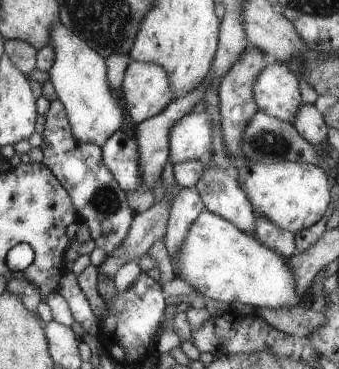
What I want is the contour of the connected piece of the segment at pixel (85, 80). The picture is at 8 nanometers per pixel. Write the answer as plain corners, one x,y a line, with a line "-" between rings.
59,23
49,33
49,45
55,49
55,61
49,69
49,81
55,87
57,100
61,100
67,112
69,127
77,143
89,143
101,147
123,127
127,121
125,109
113,93
108,75
105,75
105,58
93,51
80,36
76,36
64,23

